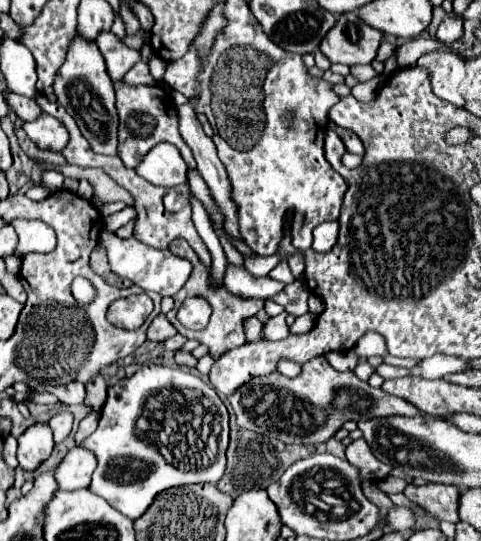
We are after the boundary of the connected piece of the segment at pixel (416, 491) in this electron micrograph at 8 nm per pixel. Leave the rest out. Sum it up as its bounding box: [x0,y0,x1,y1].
[406,484,460,524]

